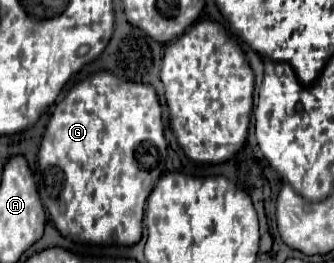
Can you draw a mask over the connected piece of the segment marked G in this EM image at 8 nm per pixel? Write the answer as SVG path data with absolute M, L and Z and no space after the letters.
M97 72L70 88L65 98L53 106L37 154L41 202L61 236L69 236L73 242L133 246L141 240L145 202L155 182L165 172L165 160L167 142L155 88L121 80L111 72Z

